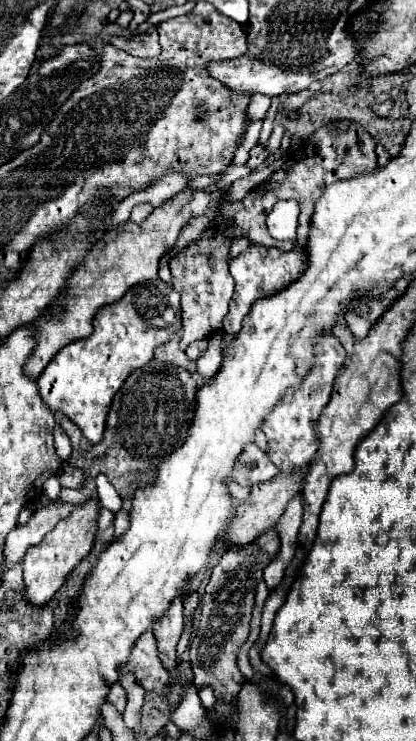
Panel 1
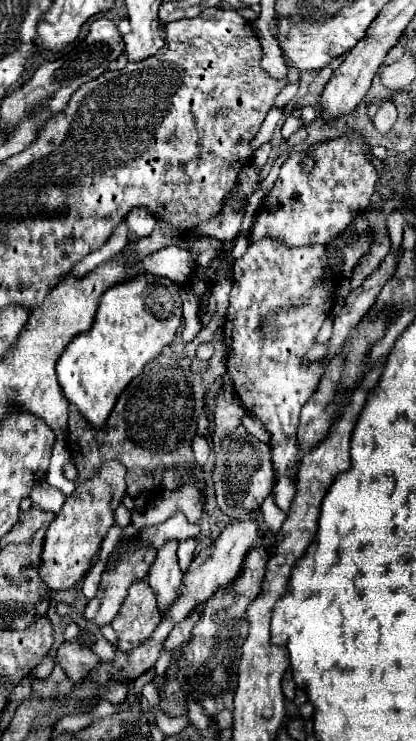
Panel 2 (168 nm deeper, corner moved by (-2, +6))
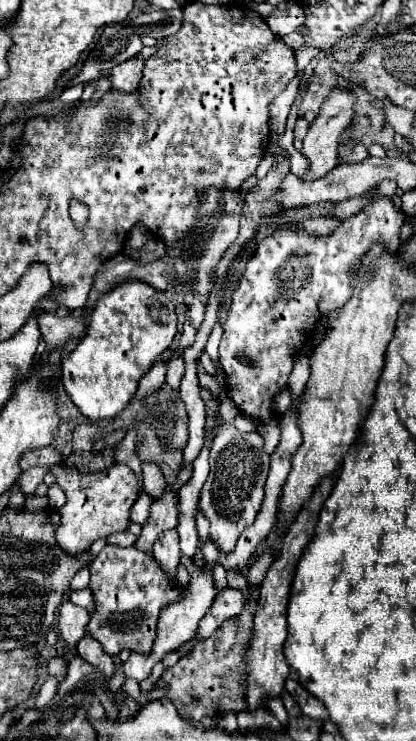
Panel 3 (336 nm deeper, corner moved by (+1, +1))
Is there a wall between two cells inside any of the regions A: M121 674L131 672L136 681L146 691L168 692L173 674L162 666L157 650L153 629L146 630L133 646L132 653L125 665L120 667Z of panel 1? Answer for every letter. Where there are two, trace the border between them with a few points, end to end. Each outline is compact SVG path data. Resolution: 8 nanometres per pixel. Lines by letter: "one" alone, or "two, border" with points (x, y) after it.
A: one

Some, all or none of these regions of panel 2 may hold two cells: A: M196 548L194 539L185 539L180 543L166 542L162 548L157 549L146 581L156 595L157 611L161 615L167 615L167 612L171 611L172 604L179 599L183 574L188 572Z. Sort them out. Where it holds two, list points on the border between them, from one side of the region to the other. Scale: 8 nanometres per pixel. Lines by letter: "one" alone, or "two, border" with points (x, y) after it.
A: two, border (179, 543), (176, 549), (176, 559), (179, 569), (183, 573)

